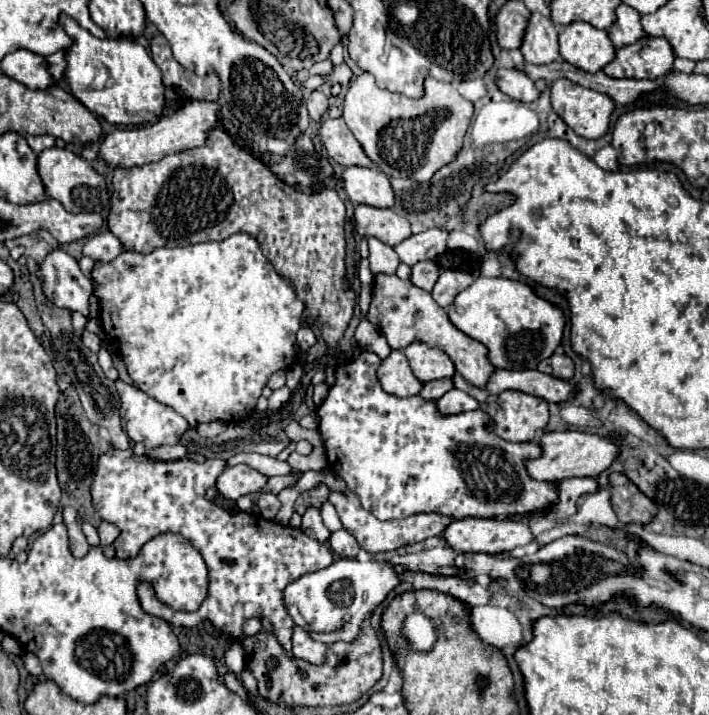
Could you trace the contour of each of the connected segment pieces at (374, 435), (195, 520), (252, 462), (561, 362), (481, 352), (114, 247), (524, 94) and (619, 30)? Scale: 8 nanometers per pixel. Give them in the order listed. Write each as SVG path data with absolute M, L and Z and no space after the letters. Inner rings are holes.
M363 351L359 353L357 359L341 365L335 369L335 383L329 387L327 397L323 399L323 403L317 407L317 419L319 419L319 433L323 437L325 443L325 451L327 451L327 469L341 477L347 483L347 489L353 491L355 495L359 495L363 509L367 509L369 513L373 513L377 519L381 521L391 521L391 519L403 519L415 513L441 513L447 517L455 517L455 519L463 519L463 517L479 517L479 519L521 519L521 517L531 517L537 513L545 513L551 505L557 503L557 483L551 481L537 481L533 477L529 477L527 469L525 469L525 461L527 459L537 459L541 457L541 447L537 441L527 441L527 443L511 443L505 441L501 437L497 437L491 429L489 429L489 415L483 409L475 409L469 413L457 413L457 415L443 415L437 409L437 401L427 401L419 395L413 397L395 397L383 391L379 379L377 379L377 369L381 365L381 359L371 353L371 351Z
M107 451L107 453L103 453L103 457L99 457L99 461L97 461L97 471L95 471L93 483L91 483L91 487L89 487L91 497L93 497L93 505L95 505L95 515L97 515L99 519L105 519L105 521L113 523L115 527L119 527L121 533L119 533L119 537L117 537L115 543L113 543L113 547L115 547L115 557L117 557L117 559L133 559L133 557L137 557L137 553L141 551L141 547L143 547L147 541L151 541L153 537L161 535L161 533L177 533L177 535L185 537L185 539L201 553L201 557L203 557L203 561L205 561L205 565L207 565L207 579L209 579L209 591L207 591L207 597L205 597L205 601L201 603L201 607L199 607L197 611L193 611L193 613L175 611L169 606L161 603L157 599L151 585L142 581L137 587L137 595L140 605L146 613L161 613L161 617L167 619L171 625L187 627L187 629L191 629L191 627L195 627L195 625L199 625L199 623L203 623L203 621L211 621L229 641L231 641L231 639L233 639L233 641L243 639L243 623L245 623L247 619L251 619L251 617L269 617L271 623L273 623L273 631L275 631L277 639L281 641L281 645L283 645L283 647L287 649L287 653L291 655L291 629L293 629L293 619L289 617L289 613L287 613L287 609L285 609L283 591L285 591L285 587L287 587L291 581L297 581L297 577L301 577L301 575L305 575L305 573L313 573L313 571L325 569L325 567L327 567L329 563L333 563L333 561L327 561L327 547L325 547L323 543L315 541L315 539L309 539L301 529L295 529L295 527L291 527L291 525L285 525L285 527L283 527L283 525L279 525L279 523L275 523L275 521L263 519L261 515L251 515L251 513L245 513L245 511L229 513L229 511L225 511L223 507L219 507L219 505L215 505L215 503L211 503L211 501L207 501L207 499L205 499L205 491L207 491L209 487L215 485L217 477L223 473L223 469L225 469L225 461L221 461L221 459L207 459L203 463L196 463L189 461L189 459L181 459L181 461L157 461L157 459L155 459L155 461L141 461L141 463L137 463L137 461L133 459L133 451Z
M237 453L237 455L233 455L233 457L227 459L229 467L233 467L237 463L247 463L249 467L261 471L267 477L271 477L271 475L287 475L287 473L293 471L289 467L289 463L277 461L273 457L265 457L265 455L259 455L259 453Z
M555 353L549 359L539 363L539 371L549 373L549 375L559 377L559 379L571 379L573 377L573 369L575 369L573 359L569 359L567 355L559 355L559 353Z
M377 275L375 285L373 285L373 299L371 299L371 309L369 309L369 321L375 323L377 317L373 319L373 309L377 309L379 303L379 329L387 337L387 343L391 349L405 349L413 341L427 343L429 347L439 347L445 351L451 361L455 363L457 373L471 383L473 387L485 389L489 377L495 373L495 367L491 365L487 357L487 347L463 331L459 331L447 317L445 309L439 307L431 293L417 289L411 281L401 281L397 275Z
M107 229L89 237L83 247L83 255L91 257L97 263L109 263L109 261L113 261L113 257L117 257L121 253L123 253L121 241L117 241L117 237Z
M515 67L499 69L495 83L511 99L517 99L517 101L523 101L523 103L531 103L539 97L539 91L537 91L535 83L529 79L529 75L521 69L515 69Z
M621 3L617 9L617 21L609 27L609 37L611 37L613 45L619 49L619 47L639 41L643 35L645 35L645 31L641 27L641 13L637 13L637 9Z

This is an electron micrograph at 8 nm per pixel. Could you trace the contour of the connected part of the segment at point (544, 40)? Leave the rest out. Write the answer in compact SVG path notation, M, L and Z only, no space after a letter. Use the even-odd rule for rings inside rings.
M541 13L531 15L521 53L525 61L533 65L545 65L559 57L557 25L551 21L551 17L545 17Z

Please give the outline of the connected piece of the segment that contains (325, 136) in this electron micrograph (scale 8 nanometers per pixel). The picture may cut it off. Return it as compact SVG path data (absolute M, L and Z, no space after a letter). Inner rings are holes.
M341 117L323 119L319 135L321 135L321 141L323 141L329 157L333 157L339 165L343 165L343 167L359 165L359 167L377 169L377 165L373 165L373 161L369 161L369 157L361 149L361 143L353 137L353 133L349 131L349 127L345 125L345 121Z

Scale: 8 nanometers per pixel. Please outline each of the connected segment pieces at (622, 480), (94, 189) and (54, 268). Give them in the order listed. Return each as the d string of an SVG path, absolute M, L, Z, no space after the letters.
M623 473L611 475L611 505L621 523L647 525L657 515L657 505L653 505Z
M51 147L45 149L39 155L39 175L45 185L45 191L49 197L57 199L67 211L71 213L89 213L89 211L101 211L109 205L109 189L107 181L103 175L99 175L85 159L79 159L73 151L69 149L59 149Z
M59 247L53 249L39 267L39 275L43 279L45 295L57 307L89 315L89 295L93 291L91 279L81 273L77 261L69 253Z

